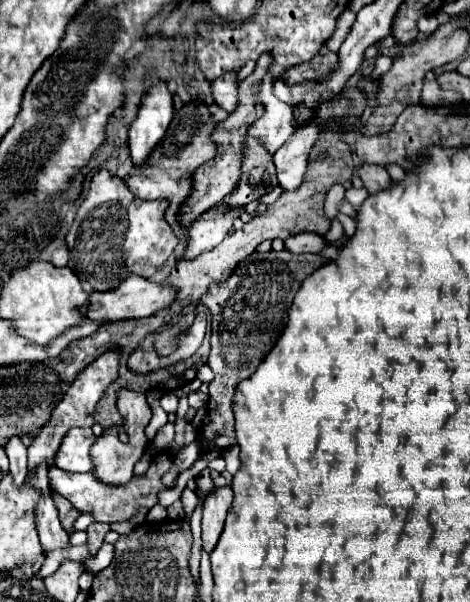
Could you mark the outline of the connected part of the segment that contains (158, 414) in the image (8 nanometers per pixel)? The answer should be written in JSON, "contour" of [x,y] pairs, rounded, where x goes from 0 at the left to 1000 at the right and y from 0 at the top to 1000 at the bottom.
{"contour":[[[330,661],[330,664],[321,668],[321,681],[326,681],[326,694],[321,694],[321,701],[317,701],[313,714],[309,714],[309,724],[313,724],[317,738],[321,738],[326,724],[330,724],[330,718],[334,718],[343,708],[355,704],[355,684],[338,674],[338,661]]]}

